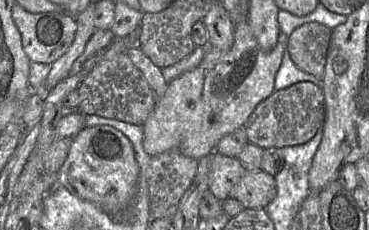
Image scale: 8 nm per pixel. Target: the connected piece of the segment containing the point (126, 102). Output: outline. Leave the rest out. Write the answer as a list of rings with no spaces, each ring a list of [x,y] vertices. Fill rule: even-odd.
[[[129,47],[125,53],[97,64],[82,80],[77,87],[77,111],[142,127],[167,85],[168,81],[160,68],[138,47]]]

